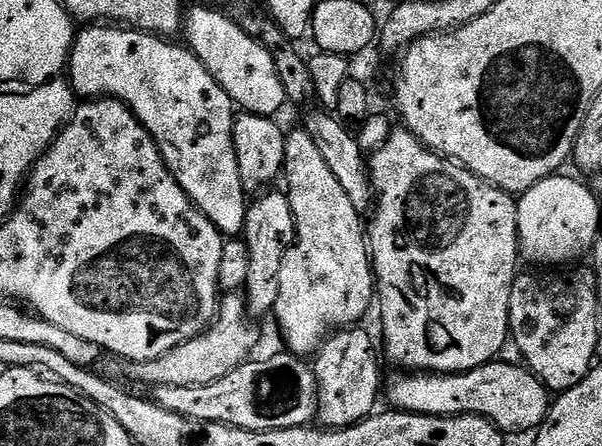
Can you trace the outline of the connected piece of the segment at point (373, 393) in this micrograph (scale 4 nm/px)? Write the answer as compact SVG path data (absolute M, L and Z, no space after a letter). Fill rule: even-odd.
M351 325L328 334L314 356L313 370L319 384L317 419L324 428L338 429L360 423L376 410L375 402L381 399L379 359L375 356L377 343L371 340L369 332L361 328Z

